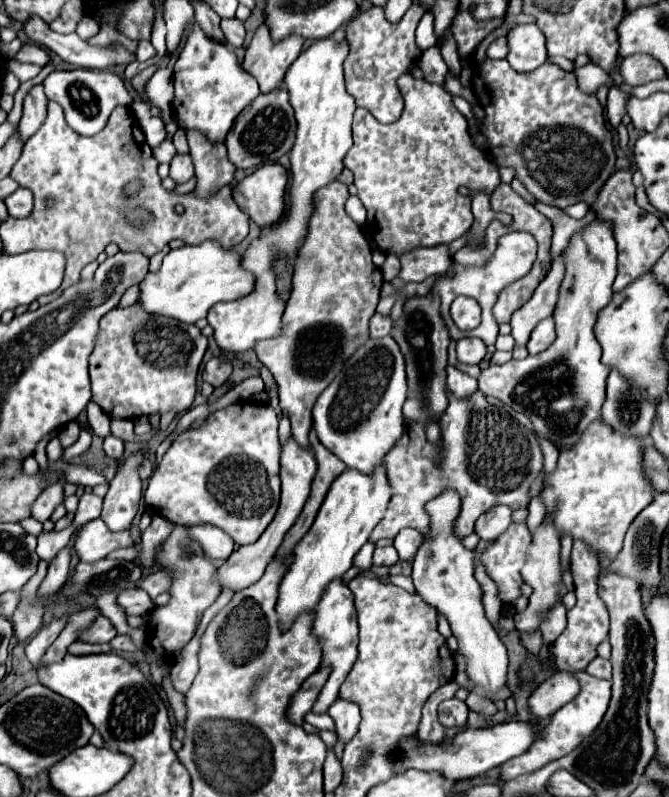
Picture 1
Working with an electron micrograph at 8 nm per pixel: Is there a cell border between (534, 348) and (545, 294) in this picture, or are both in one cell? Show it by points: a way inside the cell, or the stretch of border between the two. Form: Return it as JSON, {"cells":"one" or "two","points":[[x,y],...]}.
{"cells":"two","points":[[526,346],[529,343],[533,330],[539,325],[539,322],[542,322],[547,318],[553,317]]}

